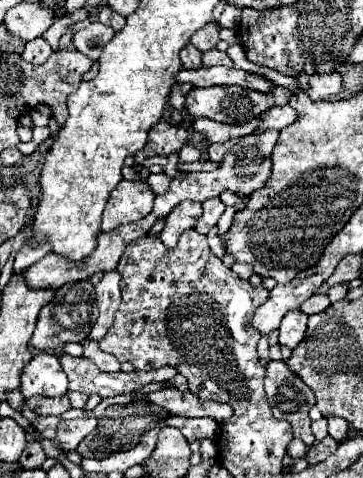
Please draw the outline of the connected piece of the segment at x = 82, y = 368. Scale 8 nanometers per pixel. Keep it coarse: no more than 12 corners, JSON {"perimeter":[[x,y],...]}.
{"perimeter":[[87,358],[59,360],[69,390],[111,398],[151,382],[167,382],[175,368],[107,374]]}

